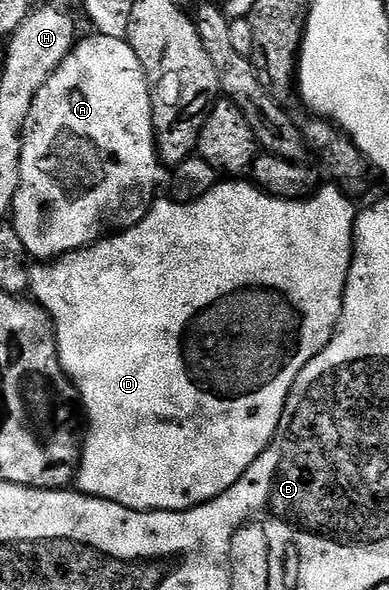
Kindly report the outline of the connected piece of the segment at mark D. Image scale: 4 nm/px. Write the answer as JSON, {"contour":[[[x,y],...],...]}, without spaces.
{"contour":[[[244,181],[224,182],[228,183],[217,182],[200,200],[196,200],[193,203],[176,203],[171,197],[157,198],[156,202],[152,204],[152,208],[146,213],[146,217],[142,221],[138,221],[138,225],[134,225],[128,231],[109,234],[101,239],[99,243],[92,244],[91,247],[83,247],[81,251],[72,251],[69,255],[61,255],[55,261],[44,261],[39,265],[33,266],[32,286],[30,288],[31,298],[39,303],[44,308],[45,313],[52,319],[52,328],[56,331],[56,344],[60,354],[60,363],[64,366],[64,374],[72,380],[72,384],[76,387],[83,414],[84,411],[88,414],[88,427],[86,423],[86,434],[83,436],[80,448],[80,462],[74,475],[75,486],[84,495],[93,495],[99,499],[114,501],[126,509],[134,509],[135,511],[189,511],[191,507],[197,507],[222,493],[226,493],[226,489],[233,487],[244,476],[246,469],[250,469],[250,465],[254,465],[256,458],[270,446],[272,439],[276,436],[284,406],[290,397],[290,389],[294,385],[298,373],[302,373],[302,369],[306,369],[308,362],[331,341],[332,335],[336,332],[336,323],[342,313],[344,290],[346,289],[346,281],[352,264],[354,225],[358,214],[358,207],[352,204],[355,202],[339,186],[336,186],[337,188],[327,187],[327,185],[321,186],[316,194],[309,195],[306,199],[277,199],[275,195],[261,191],[259,187],[248,181],[245,181],[245,183],[240,183]]]}

